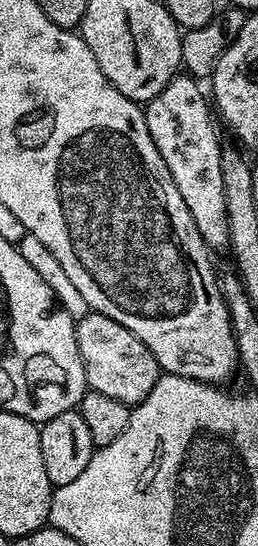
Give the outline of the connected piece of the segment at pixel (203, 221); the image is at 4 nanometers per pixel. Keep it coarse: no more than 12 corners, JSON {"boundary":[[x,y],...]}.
{"boundary":[[176,74],[144,120],[209,249],[228,246],[222,139]]}

